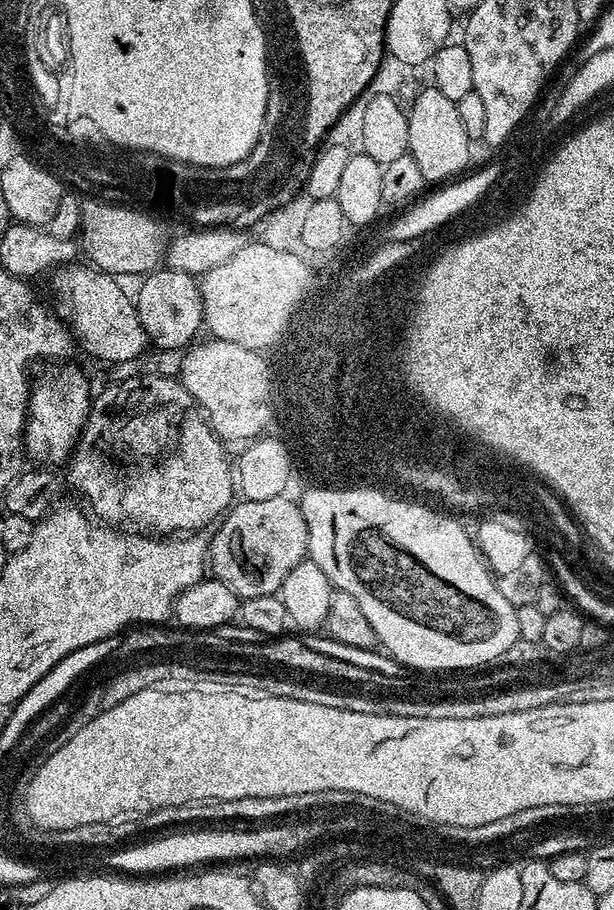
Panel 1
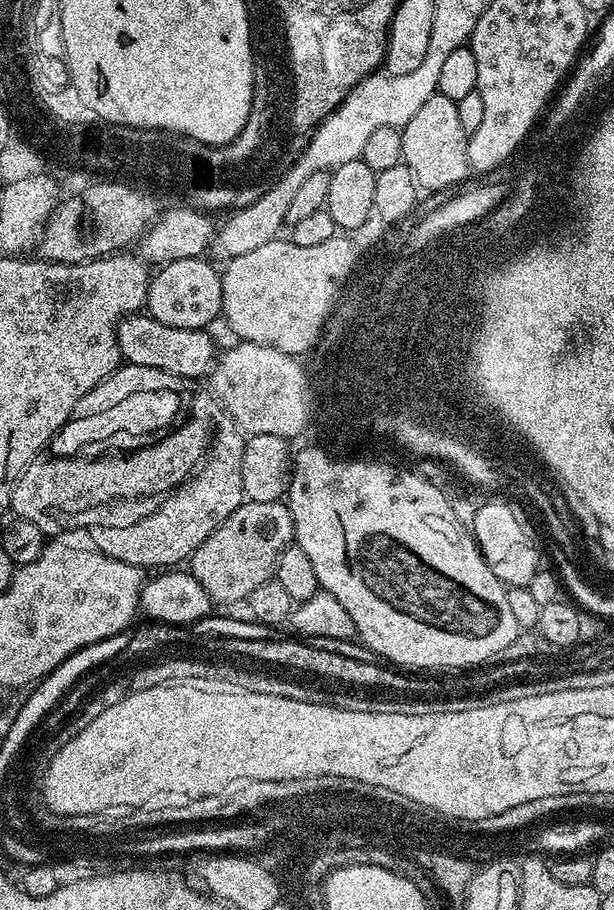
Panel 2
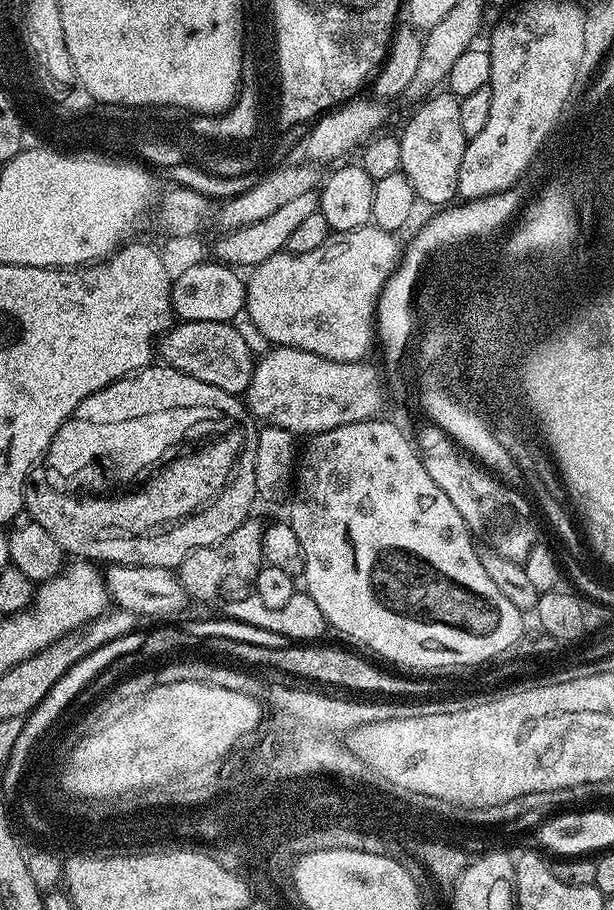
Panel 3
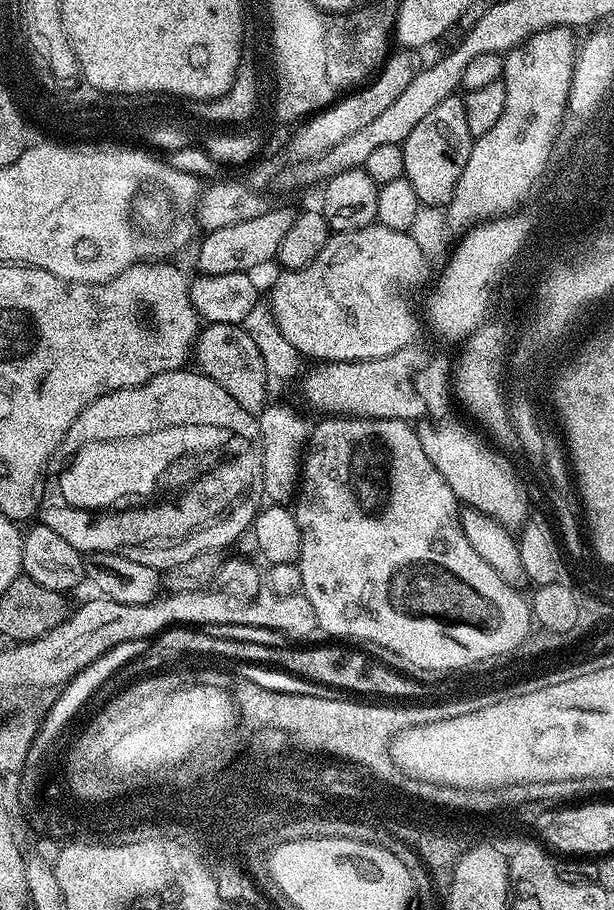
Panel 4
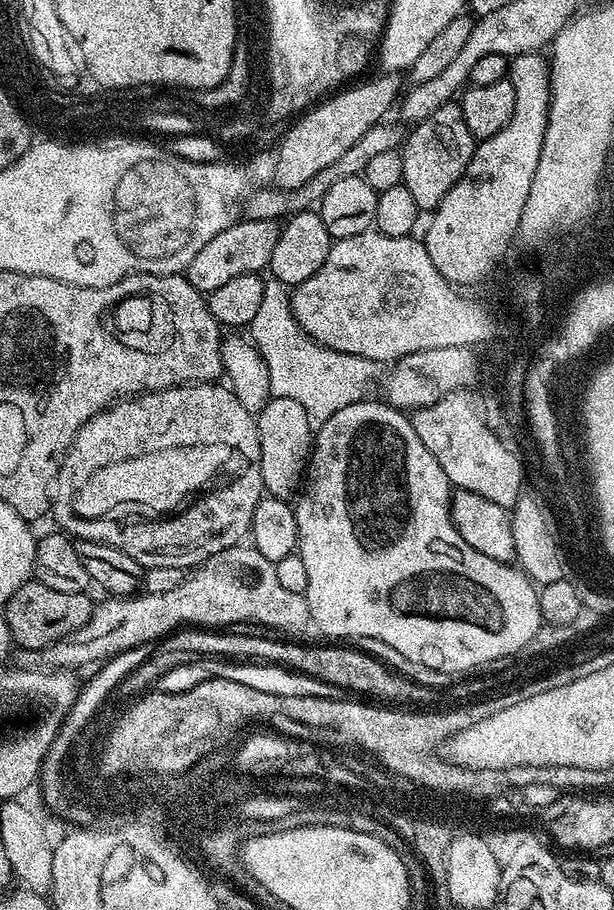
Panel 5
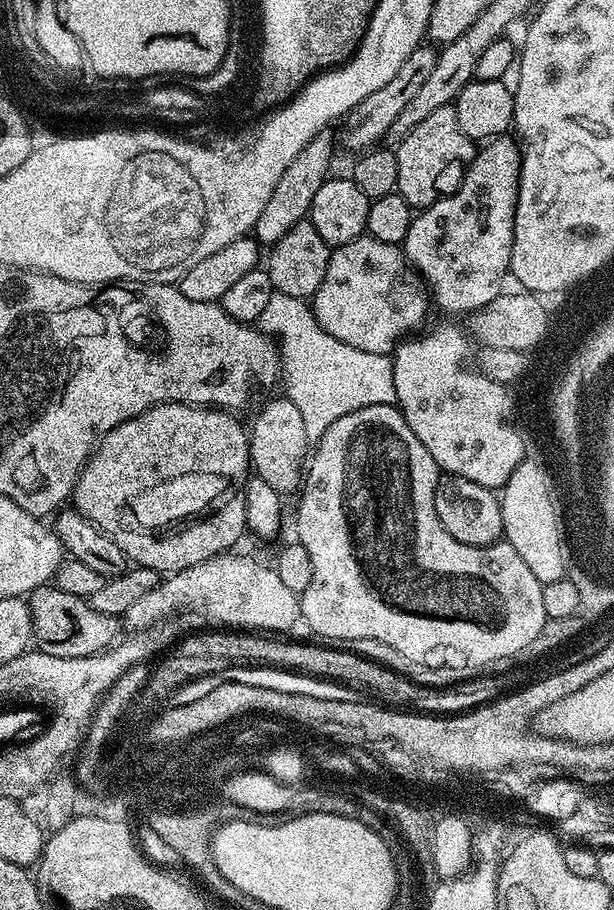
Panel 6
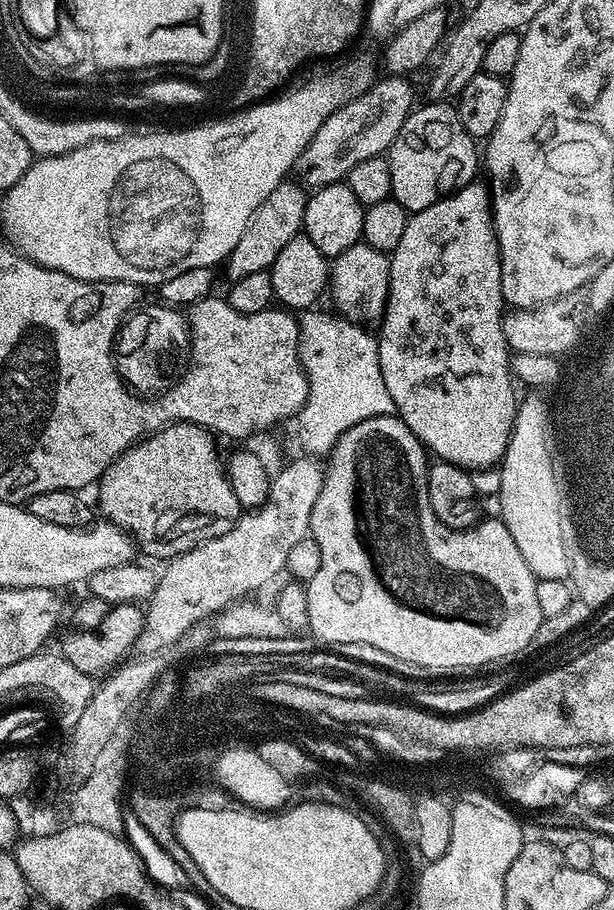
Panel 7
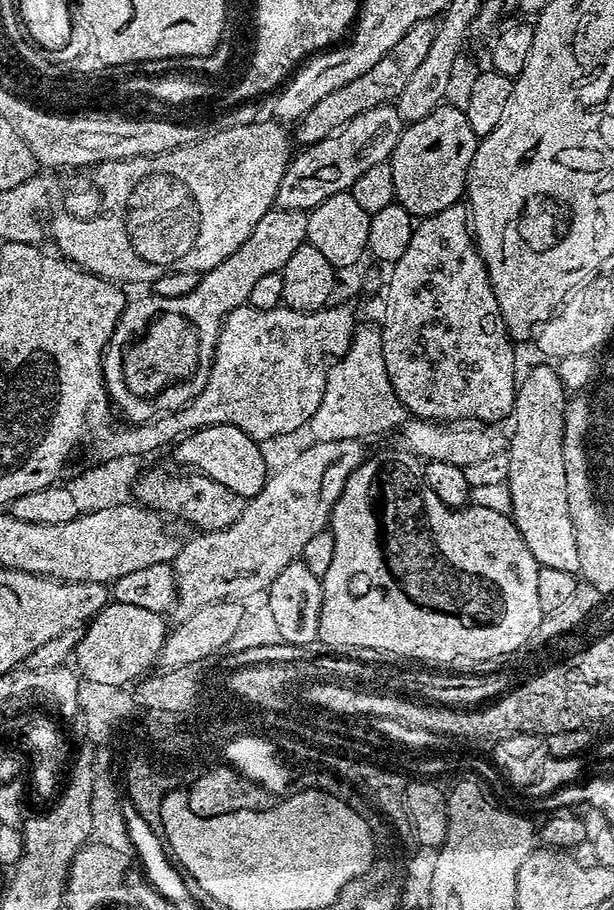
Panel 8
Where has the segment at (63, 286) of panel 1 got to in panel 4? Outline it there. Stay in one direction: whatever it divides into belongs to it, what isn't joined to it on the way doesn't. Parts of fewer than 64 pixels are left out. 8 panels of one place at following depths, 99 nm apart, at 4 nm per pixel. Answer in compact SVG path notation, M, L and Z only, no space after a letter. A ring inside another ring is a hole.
M232 323L205 325L194 340L194 360L195 356L197 369L222 386L222 390L226 390L234 398L234 402L238 402L243 409L255 414L265 409L270 400L268 399L270 377L254 338L246 333L243 325Z

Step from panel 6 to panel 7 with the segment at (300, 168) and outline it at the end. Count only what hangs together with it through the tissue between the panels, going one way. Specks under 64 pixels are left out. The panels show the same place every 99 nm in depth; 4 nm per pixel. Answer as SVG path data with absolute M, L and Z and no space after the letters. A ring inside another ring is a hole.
M296 182L279 184L270 194L270 198L266 198L266 202L258 206L258 210L252 216L252 222L246 226L242 238L238 238L238 246L234 246L234 250L228 256L226 269L228 268L229 281L235 282L246 278L248 274L269 271L274 258L282 254L286 242L290 242L290 238L301 235L305 214L305 189Z

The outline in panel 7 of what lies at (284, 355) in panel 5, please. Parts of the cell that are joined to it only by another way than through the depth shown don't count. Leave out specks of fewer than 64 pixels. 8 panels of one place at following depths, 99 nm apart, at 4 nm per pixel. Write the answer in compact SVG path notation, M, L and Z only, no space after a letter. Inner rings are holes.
M304 310L299 313L300 326L300 364L308 376L308 397L299 410L300 444L312 458L324 458L331 453L342 434L351 427L366 422L368 418L390 416L395 413L394 398L382 382L382 366L378 366L378 346L376 336L368 333L367 327L345 320L339 314Z

